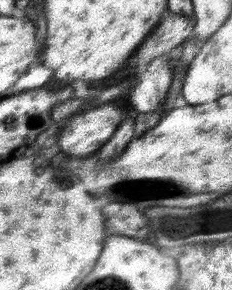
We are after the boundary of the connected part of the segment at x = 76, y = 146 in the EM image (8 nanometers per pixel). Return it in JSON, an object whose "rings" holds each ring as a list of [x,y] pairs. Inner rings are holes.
{"rings":[[[116,105],[96,107],[80,117],[72,117],[60,133],[58,145],[64,153],[84,157],[98,151],[114,135],[124,119],[124,109]]]}

